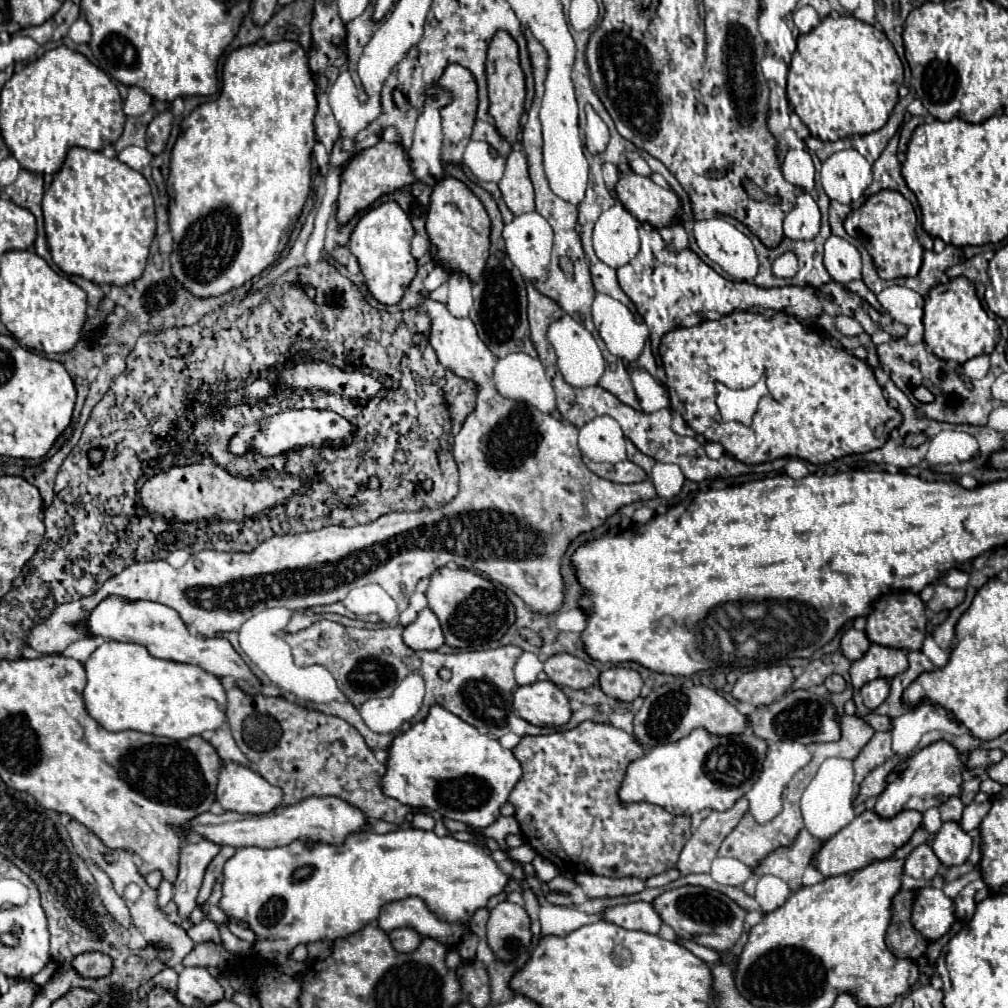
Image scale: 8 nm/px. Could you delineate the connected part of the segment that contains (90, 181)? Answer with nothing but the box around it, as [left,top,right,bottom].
[42,147,156,285]

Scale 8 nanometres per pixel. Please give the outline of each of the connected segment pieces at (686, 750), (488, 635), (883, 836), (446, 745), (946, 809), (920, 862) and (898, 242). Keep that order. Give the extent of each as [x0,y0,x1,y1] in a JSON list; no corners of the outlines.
[[618,729,766,817],[426,567,514,649],[818,811,924,877],[380,705,522,829],[940,797,964,821],[904,845,940,879],[844,191,922,279]]

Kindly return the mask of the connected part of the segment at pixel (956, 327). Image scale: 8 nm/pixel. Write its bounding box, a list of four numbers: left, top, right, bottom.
[924,277,998,365]

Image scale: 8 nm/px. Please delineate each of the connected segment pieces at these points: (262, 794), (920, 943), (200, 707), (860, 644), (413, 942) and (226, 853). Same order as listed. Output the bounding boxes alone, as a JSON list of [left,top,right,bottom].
[[216,763,282,813],[886,891,926,959],[84,641,226,741],[842,629,870,661],[388,929,422,953],[198,845,236,907]]

